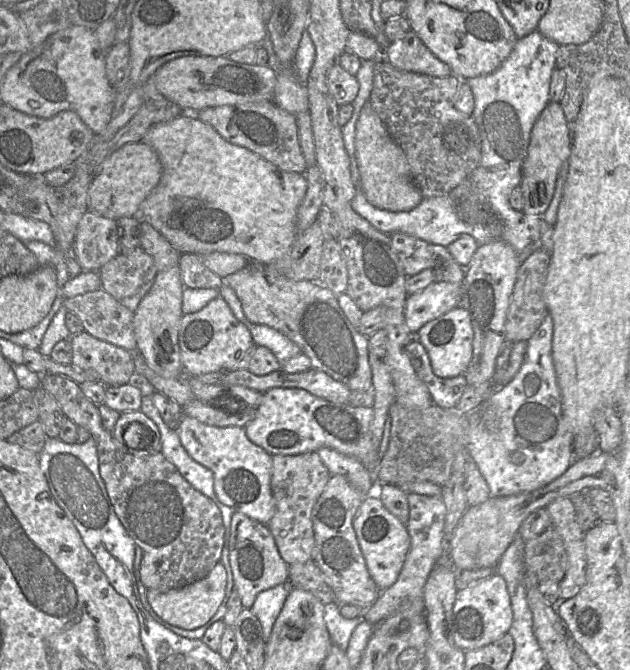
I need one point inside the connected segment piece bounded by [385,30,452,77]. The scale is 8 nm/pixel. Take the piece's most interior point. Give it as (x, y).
(408, 53)

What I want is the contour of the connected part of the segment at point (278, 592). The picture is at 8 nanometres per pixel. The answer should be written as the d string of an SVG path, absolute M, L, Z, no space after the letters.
M287 581L264 590L257 595L254 604L249 608L262 626L263 637L266 643L292 587L291 583Z

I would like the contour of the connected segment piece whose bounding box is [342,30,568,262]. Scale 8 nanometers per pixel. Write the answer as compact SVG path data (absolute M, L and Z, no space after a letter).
M538 30L532 31L523 38L517 39L510 55L493 72L466 80L474 96L474 110L472 118L475 121L481 137L481 159L476 168L448 194L440 197L424 198L422 202L410 211L390 212L376 208L370 204L361 189L360 173L357 166L355 151L356 123L363 105L369 100L373 87L375 61L362 60L360 68L355 75L359 83L359 91L351 103L353 113L350 120L342 127L344 147L350 158L351 180L356 194L351 202L353 210L367 220L380 232L391 235L404 233L430 244L447 247L457 240L462 234L472 236L478 246L492 241L503 241L515 250L520 262L523 262L534 251L541 248L540 224L543 218L549 226L554 226L557 220L558 207L563 196L563 189L568 175L567 163L561 166L555 185L551 202L543 216L527 215L523 211L514 210L509 203L509 197L516 186L520 186L522 178L522 164L526 158L530 142L532 127L540 113L549 102L551 75L556 68L557 51L559 44L544 37Z

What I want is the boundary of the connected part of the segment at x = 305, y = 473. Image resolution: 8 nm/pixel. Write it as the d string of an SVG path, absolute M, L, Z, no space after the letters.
M317 452L272 456L271 491L274 515L267 526L274 537L279 554L288 565L312 560L315 542L312 511L330 477L330 472Z

